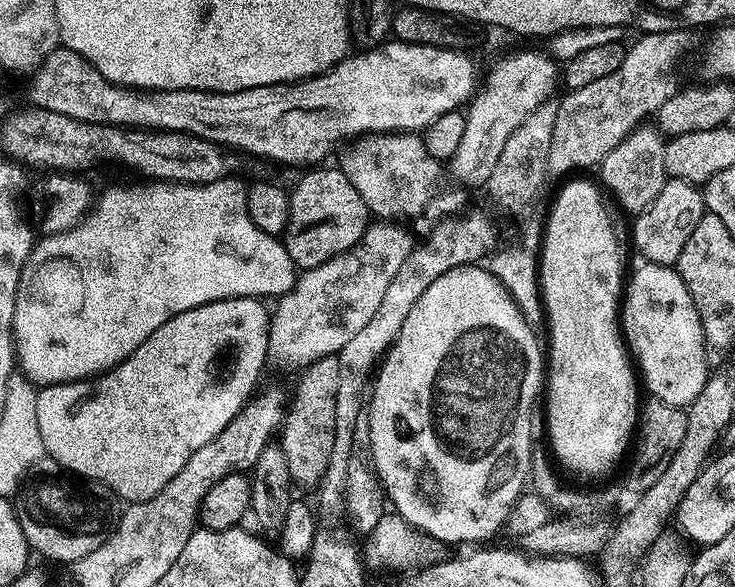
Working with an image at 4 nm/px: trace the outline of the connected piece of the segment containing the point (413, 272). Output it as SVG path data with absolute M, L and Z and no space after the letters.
M422 250L410 258L410 262L402 262L402 270L394 274L394 282L386 290L382 297L382 303L374 313L374 318L342 346L338 353L338 395L334 397L334 446L330 454L330 462L326 468L326 474L320 480L318 491L320 497L318 504L324 509L328 504L332 504L332 494L343 497L346 484L346 470L352 457L352 439L354 438L354 426L362 414L362 409L366 404L366 393L370 388L370 381L377 371L378 365L384 359L387 351L396 340L396 335L402 330L402 322L406 322L406 317L410 315L410 310L414 310L414 302L422 298L426 286L446 274L442 270L442 250Z

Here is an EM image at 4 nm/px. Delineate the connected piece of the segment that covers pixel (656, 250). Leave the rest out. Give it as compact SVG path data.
M668 178L648 208L632 220L632 240L647 263L674 266L705 211L704 194L697 185Z

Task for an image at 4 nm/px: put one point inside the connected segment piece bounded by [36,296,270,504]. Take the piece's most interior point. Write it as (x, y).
(132, 428)

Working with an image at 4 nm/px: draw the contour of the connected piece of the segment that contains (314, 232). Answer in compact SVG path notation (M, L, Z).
M316 166L308 172L293 188L290 188L288 197L288 224L282 233L282 243L286 254L295 262L297 269L313 268L355 245L361 238L370 223L370 213L362 194L354 190L350 178L341 172L339 167L324 168L328 166Z

